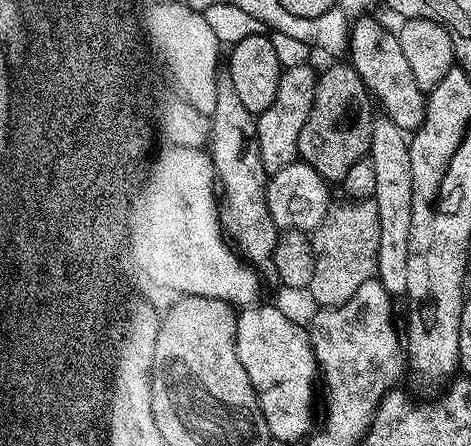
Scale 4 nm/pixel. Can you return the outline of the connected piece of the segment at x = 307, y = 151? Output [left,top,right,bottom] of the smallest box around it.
[297,63,375,183]

